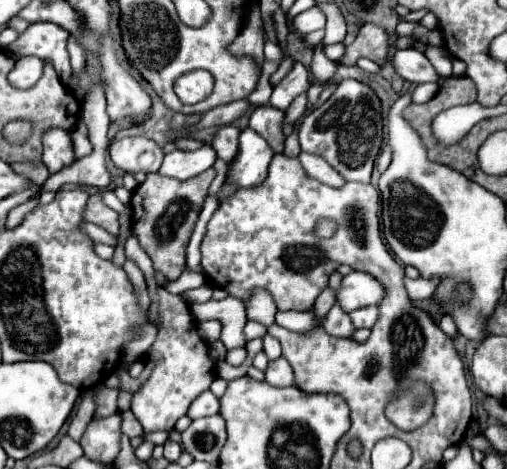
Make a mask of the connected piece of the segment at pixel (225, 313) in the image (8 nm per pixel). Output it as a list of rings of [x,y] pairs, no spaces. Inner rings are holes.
[[[232,296],[224,300],[208,300],[204,304],[190,304],[190,314],[196,322],[219,320],[222,323],[220,340],[227,350],[244,347],[244,326],[248,322],[246,308]]]

